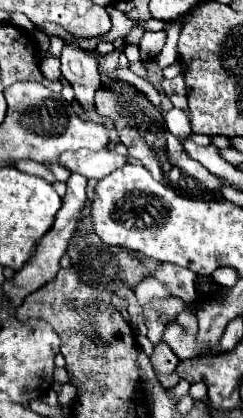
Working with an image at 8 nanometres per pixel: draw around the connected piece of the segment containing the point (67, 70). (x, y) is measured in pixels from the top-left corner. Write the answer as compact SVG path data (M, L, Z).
M66 44L60 58L62 58L62 76L72 84L76 100L84 106L84 110L92 110L94 96L102 88L96 56L88 54L80 46Z

